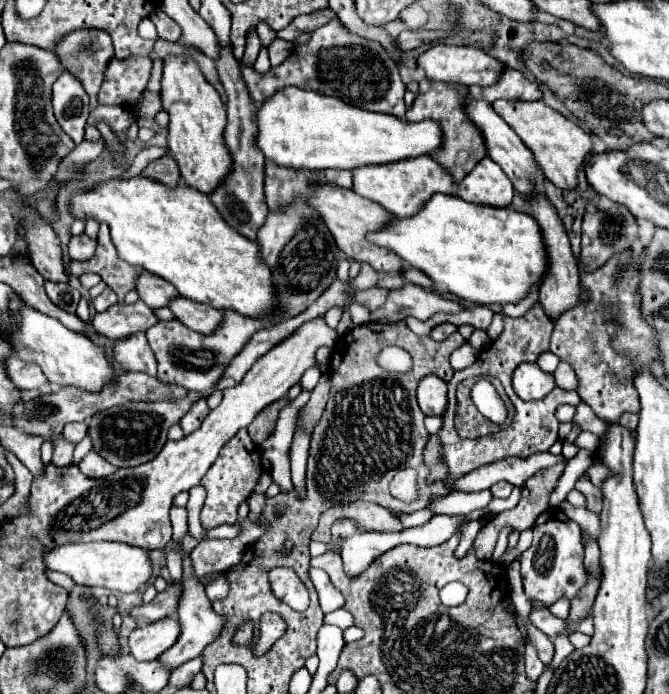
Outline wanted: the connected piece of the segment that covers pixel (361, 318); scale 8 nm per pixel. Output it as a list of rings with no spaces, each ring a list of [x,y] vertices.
[[[351,305],[351,307],[349,307],[349,313],[351,313],[355,325],[365,325],[365,323],[369,323],[369,317],[367,317],[369,311],[363,309],[361,305]]]

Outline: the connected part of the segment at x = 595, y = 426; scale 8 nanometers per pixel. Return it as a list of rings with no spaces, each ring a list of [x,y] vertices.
[[[583,401],[577,405],[577,413],[575,413],[573,421],[579,423],[583,431],[591,431],[591,433],[595,433],[599,437],[605,437],[605,433],[607,433],[607,425],[603,421],[599,421],[595,417],[595,413],[591,413],[591,407],[583,405]]]

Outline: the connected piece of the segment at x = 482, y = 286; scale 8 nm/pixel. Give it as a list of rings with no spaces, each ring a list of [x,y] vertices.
[[[435,193],[435,197],[431,197],[431,201],[427,201],[427,205],[415,217],[409,217],[409,219],[395,217],[391,225],[387,225],[387,229],[379,233],[371,233],[371,239],[377,245],[383,245],[395,251],[411,267],[427,273],[435,281],[439,291],[453,293],[477,305],[519,303],[531,293],[533,287],[541,285],[549,269],[549,259],[547,259],[541,227],[529,213],[521,213],[513,209],[479,207],[479,205],[465,203],[463,199],[453,195]]]

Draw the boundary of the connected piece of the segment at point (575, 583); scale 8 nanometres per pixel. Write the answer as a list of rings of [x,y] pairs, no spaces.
[[[549,509],[537,517],[533,533],[533,545],[521,555],[521,577],[527,599],[551,607],[561,597],[575,597],[575,593],[585,585],[579,525],[575,525],[575,521],[571,521],[563,511]]]

